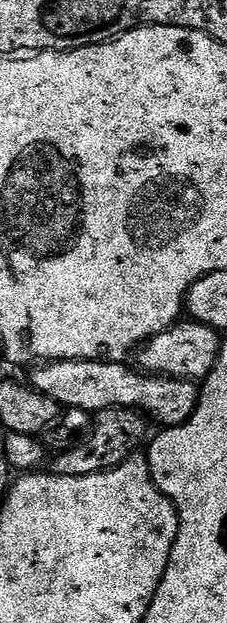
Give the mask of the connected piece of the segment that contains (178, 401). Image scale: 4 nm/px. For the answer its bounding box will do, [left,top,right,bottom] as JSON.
[28,359,199,428]

